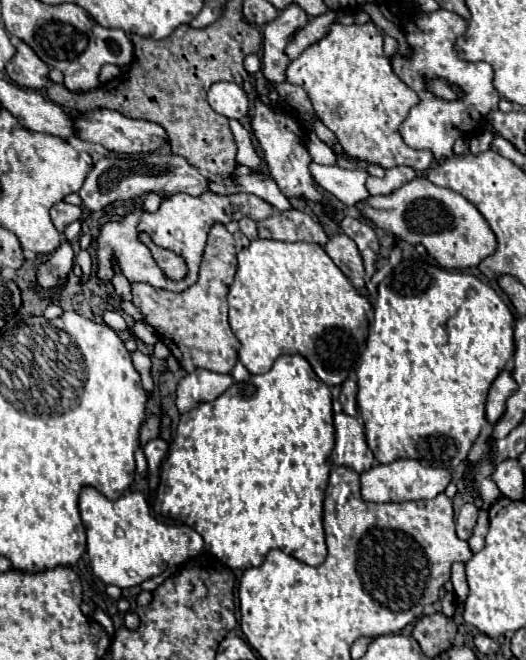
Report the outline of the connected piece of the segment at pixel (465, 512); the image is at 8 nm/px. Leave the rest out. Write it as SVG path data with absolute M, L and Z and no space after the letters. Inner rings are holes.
M467 503L461 507L459 517L457 517L457 537L459 539L469 539L473 533L473 527L477 523L477 513L479 509L473 503Z

